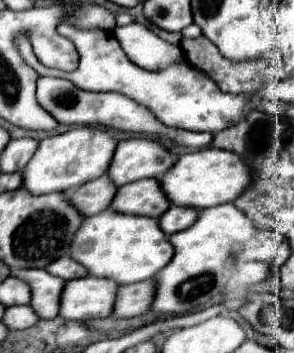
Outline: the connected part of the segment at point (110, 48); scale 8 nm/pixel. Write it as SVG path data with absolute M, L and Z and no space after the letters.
M62 20L56 26L56 32L60 36L68 38L76 46L76 50L80 54L80 66L76 72L60 72L60 70L44 68L38 62L38 58L34 56L30 40L26 36L22 36L18 40L18 50L20 50L22 58L26 60L26 64L30 64L40 76L66 78L66 80L74 82L78 88L90 90L90 92L120 92L120 94L132 98L134 102L142 104L150 112L154 112L154 116L170 128L182 128L182 130L190 130L190 132L220 132L222 128L236 124L244 116L246 110L252 110L250 100L246 100L246 96L234 96L234 94L220 92L218 86L214 84L214 80L210 80L206 74L198 72L198 68L194 68L186 62L174 64L174 66L168 66L168 68L156 70L156 72L142 70L140 66L130 62L128 56L120 50L112 30L106 32L102 28L76 28L70 20Z

